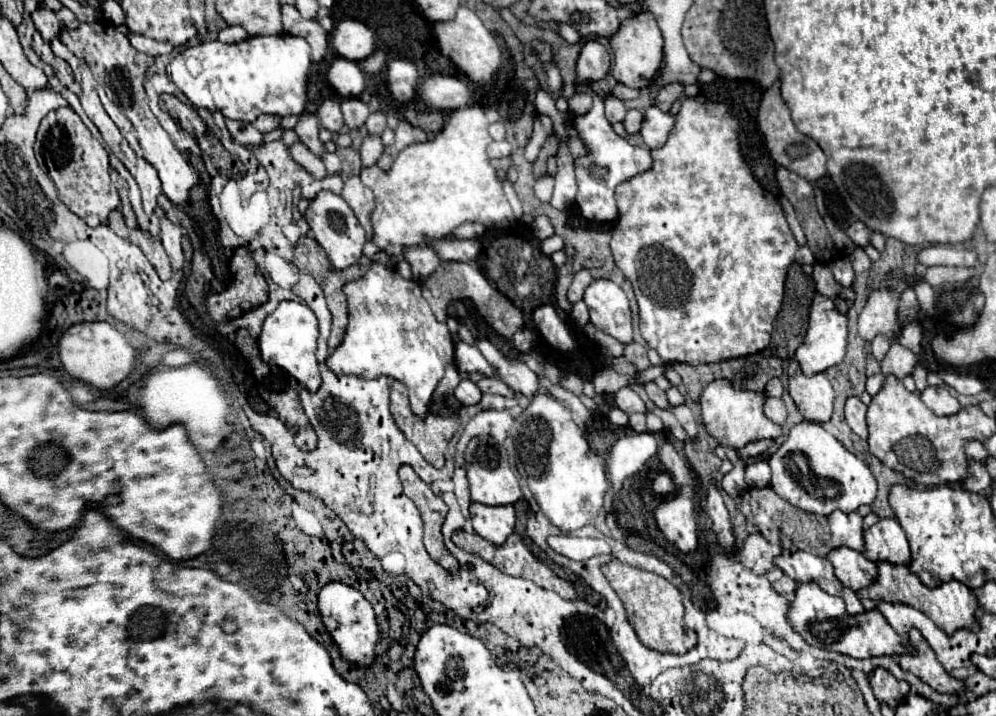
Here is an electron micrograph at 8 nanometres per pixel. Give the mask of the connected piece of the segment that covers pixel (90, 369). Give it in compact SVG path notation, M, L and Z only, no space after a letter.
M96 321L96 323L76 323L60 337L58 345L60 361L68 375L74 379L86 381L96 389L110 389L118 385L134 367L134 349L126 341L124 333L120 333L112 323Z

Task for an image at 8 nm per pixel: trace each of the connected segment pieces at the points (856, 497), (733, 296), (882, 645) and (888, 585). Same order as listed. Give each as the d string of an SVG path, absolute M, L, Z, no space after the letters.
M802 421L794 425L788 439L768 463L772 467L772 489L794 507L810 513L830 515L836 509L852 513L860 505L872 505L878 493L876 479L868 465L850 453L820 423Z
M686 99L680 107L680 113L676 115L676 127L670 133L668 141L664 147L652 151L652 169L646 173L640 173L638 177L632 177L630 181L618 185L616 189L616 203L618 203L618 223L612 233L612 255L620 271L626 275L626 279L632 283L636 301L640 307L640 333L646 337L648 347L656 349L662 359L668 363L688 363L688 365L702 365L702 363L718 363L742 355L752 355L768 347L770 335L774 329L776 315L782 307L784 299L784 279L790 263L794 261L794 255L798 251L798 243L782 215L782 209L770 193L766 193L758 181L754 179L752 171L744 163L740 155L740 145L738 145L738 119L734 117L732 111L728 111L726 105L722 103L698 103L696 99Z
M816 583L798 585L796 597L792 599L788 609L788 621L808 645L850 655L854 659L868 659L878 655L902 655L908 651L908 645L902 641L902 637L886 623L886 619L876 609L852 617L846 613L842 597L828 595Z
M878 563L878 573L880 573L880 577L870 587L856 593L860 599L910 605L910 607L926 613L934 621L934 625L938 625L938 629L942 629L946 635L952 635L956 629L970 629L974 633L980 631L978 619L976 619L976 611L980 609L980 605L978 605L974 593L966 585L962 585L958 581L948 581L948 583L942 583L940 587L930 589L914 573L910 573L910 569L906 565L892 565L892 563Z

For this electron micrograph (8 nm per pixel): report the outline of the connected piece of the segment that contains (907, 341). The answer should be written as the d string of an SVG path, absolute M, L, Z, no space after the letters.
M913 321L904 327L898 337L898 340L901 345L905 345L905 347L919 356L922 351L922 337L923 331L920 323Z

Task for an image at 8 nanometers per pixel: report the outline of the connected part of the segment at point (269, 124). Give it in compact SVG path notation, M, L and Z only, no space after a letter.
M262 115L252 123L260 133L268 133L280 127L280 117L278 115Z

